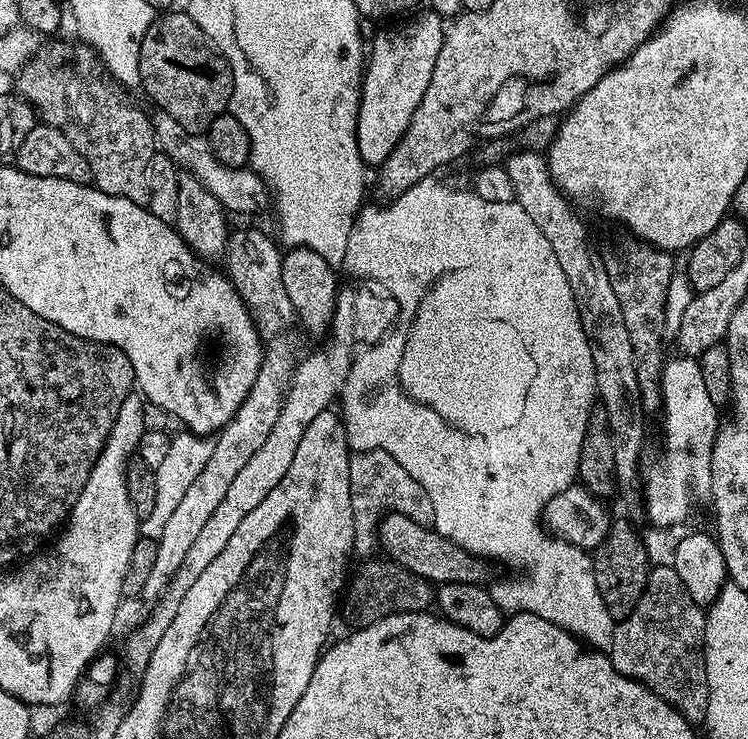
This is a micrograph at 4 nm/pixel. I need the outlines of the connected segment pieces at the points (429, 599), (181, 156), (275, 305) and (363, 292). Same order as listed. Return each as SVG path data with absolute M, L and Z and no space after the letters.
M376 559L361 563L364 565L357 570L356 577L354 572L347 585L346 595L342 600L342 616L345 616L352 626L373 624L382 618L393 616L395 612L427 612L433 607L433 585L391 559Z
M156 110L151 113L152 129L156 132L156 147L163 155L166 155L175 162L177 169L192 173L214 198L229 213L235 212L256 212L259 208L269 207L270 189L265 184L263 178L258 173L253 172L251 167L231 168L218 158L214 158L214 150L210 150L210 142L207 135L190 134L190 130L185 130L179 122L174 122L170 114Z
M248 228L245 232L233 231L229 235L226 249L226 275L244 299L248 313L264 338L279 337L276 336L279 332L286 331L294 324L290 294L286 294L286 286L282 282L282 248L273 240L256 228Z
M376 280L348 283L352 284L345 288L343 285L337 291L336 309L332 315L330 335L323 341L324 348L310 353L305 360L303 357L297 363L288 391L284 394L284 405L278 414L278 422L274 422L274 430L270 430L266 443L259 450L254 450L250 462L246 462L246 466L242 466L242 471L234 477L234 482L230 482L221 504L202 526L202 531L190 546L182 566L178 566L178 570L169 578L167 590L151 605L152 613L149 614L148 621L125 642L124 656L136 674L143 674L146 670L150 654L154 654L154 646L162 642L162 634L166 634L170 622L174 622L174 614L178 614L178 606L182 606L182 598L186 598L190 586L194 586L198 574L202 574L202 570L206 570L206 566L210 566L210 562L214 562L214 558L222 554L222 549L226 542L230 542L234 530L238 530L242 518L246 518L250 510L255 510L262 503L262 498L266 498L266 494L270 494L270 490L274 490L274 486L278 486L278 482L286 478L286 470L290 470L290 462L294 462L294 453L298 451L298 442L302 442L302 434L306 434L310 422L314 422L318 414L329 411L337 403L346 382L346 374L354 366L352 348L359 344L379 345L380 339L391 330L392 323L397 323L400 304L396 296L386 290L386 286Z

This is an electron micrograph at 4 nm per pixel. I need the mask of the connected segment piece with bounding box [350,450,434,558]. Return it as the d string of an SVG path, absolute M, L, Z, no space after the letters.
M382 450L369 452L352 452L350 455L350 502L354 510L354 542L355 555L368 558L373 555L372 547L378 544L378 521L385 514L397 512L424 528L434 525L434 502L430 502L430 494L390 454Z

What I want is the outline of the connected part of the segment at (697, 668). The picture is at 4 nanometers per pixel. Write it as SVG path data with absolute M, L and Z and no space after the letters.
M666 562L651 569L642 598L638 606L625 620L619 621L614 630L610 659L618 674L628 676L645 684L658 698L685 716L689 722L703 721L708 705L708 683L704 669L704 617L705 609L695 604L690 591L682 584L682 579L675 572L673 565Z

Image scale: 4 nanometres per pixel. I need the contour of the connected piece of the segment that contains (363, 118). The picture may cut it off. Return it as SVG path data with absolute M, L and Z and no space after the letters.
M429 8L420 14L415 13L411 18L398 26L394 26L380 33L370 42L366 56L364 77L361 80L359 114L356 119L356 141L358 142L361 160L368 166L379 166L384 163L390 153L397 146L402 134L409 128L410 120L413 118L414 110L417 109L422 95L425 94L430 84L430 77L434 72L434 65L438 60L446 26L443 17L437 15Z

